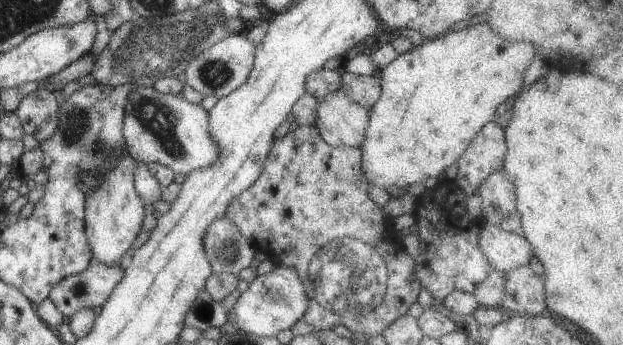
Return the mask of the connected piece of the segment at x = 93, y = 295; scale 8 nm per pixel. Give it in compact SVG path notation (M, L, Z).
M98 261L77 274L65 277L49 293L56 307L68 317L84 308L102 307L125 274L125 265L108 265Z

